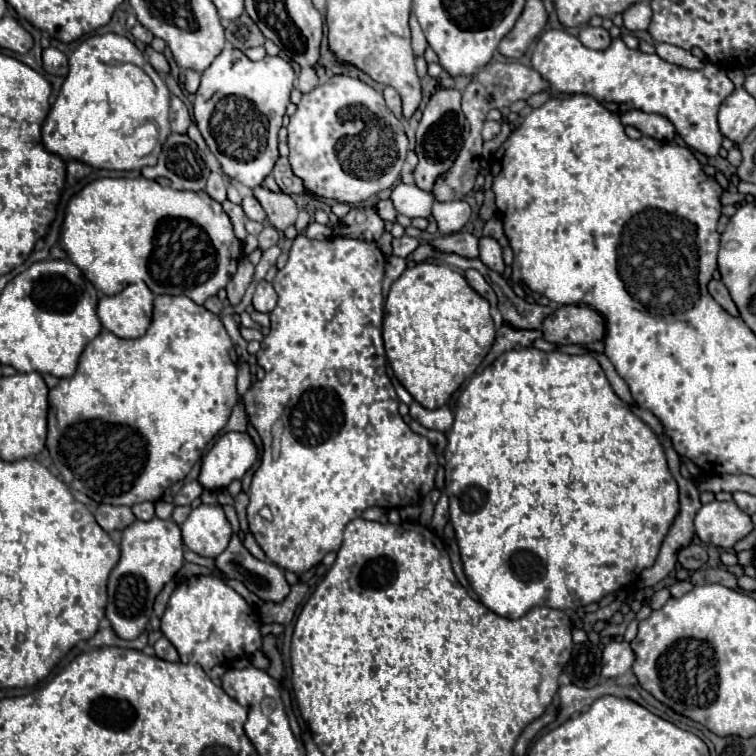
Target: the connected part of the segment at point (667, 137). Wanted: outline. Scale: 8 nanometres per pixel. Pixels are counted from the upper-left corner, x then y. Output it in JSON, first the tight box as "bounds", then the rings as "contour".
{"bounds":[621,110,675,142],"contour":[[[629,110],[621,116],[621,122],[635,126],[645,136],[651,136],[659,142],[671,142],[675,136],[675,126],[665,116],[659,116],[659,114],[645,114],[639,110]]]}

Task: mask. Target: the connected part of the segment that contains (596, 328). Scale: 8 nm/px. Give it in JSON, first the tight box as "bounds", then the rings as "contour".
{"bounds":[543,306,605,344],"contour":[[[561,306],[543,320],[543,338],[555,344],[591,344],[603,340],[605,320],[589,306]]]}

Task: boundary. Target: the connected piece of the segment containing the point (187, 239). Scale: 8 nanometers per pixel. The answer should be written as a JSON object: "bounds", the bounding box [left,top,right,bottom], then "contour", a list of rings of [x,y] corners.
{"bounds":[61,178,243,306],"contour":[[[99,178],[87,184],[67,204],[61,244],[71,262],[105,296],[115,296],[141,280],[153,294],[187,296],[199,306],[227,286],[243,258],[243,244],[233,232],[231,218],[205,190],[181,192],[147,178]]]}

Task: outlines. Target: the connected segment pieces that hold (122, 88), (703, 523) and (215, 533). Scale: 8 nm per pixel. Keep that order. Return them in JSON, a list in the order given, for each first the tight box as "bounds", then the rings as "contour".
[{"bounds":[41,34,169,172],"contour":[[[117,34],[91,36],[81,42],[69,58],[69,74],[41,128],[43,146],[63,160],[79,160],[93,168],[125,172],[155,166],[169,132],[169,90],[157,74],[151,72],[143,52],[137,50],[137,46],[125,36]]]},{"bounds":[695,500,751,550],"contour":[[[713,500],[709,504],[703,504],[703,508],[695,516],[695,532],[701,538],[701,542],[725,550],[733,548],[751,530],[751,518],[743,510],[739,510],[739,506],[733,500]]]},{"bounds":[181,504,231,558],"contour":[[[201,504],[191,510],[189,518],[181,526],[183,544],[199,556],[217,558],[231,540],[231,526],[221,506]]]}]

